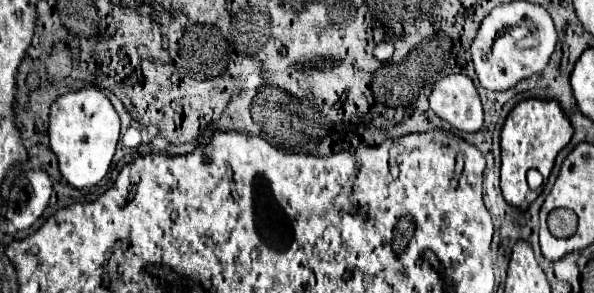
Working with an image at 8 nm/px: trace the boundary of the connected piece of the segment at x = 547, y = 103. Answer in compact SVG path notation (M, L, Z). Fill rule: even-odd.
M548 98L548 100L522 100L514 106L514 110L508 114L504 128L502 128L502 194L508 204L516 208L528 208L540 192L534 192L528 188L526 172L528 170L538 170L544 178L550 176L550 170L554 166L556 154L570 142L572 138L572 124L568 116L564 114L562 106L558 100Z

